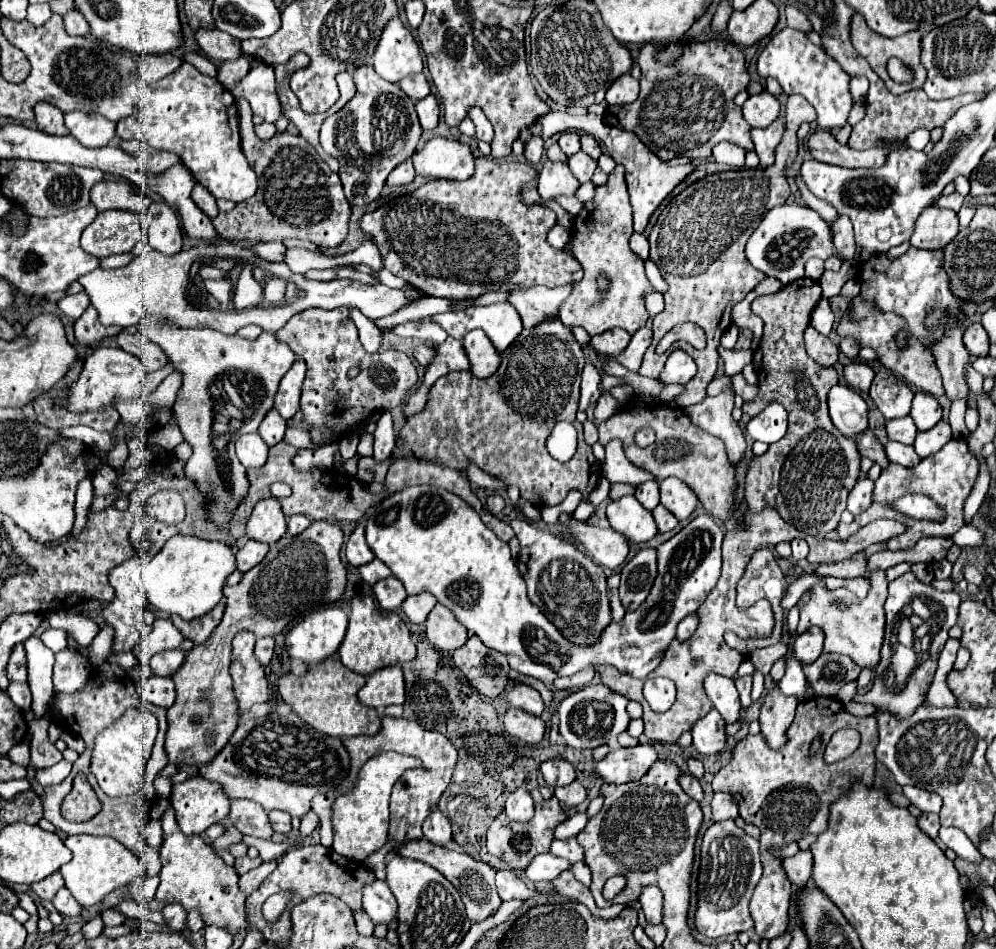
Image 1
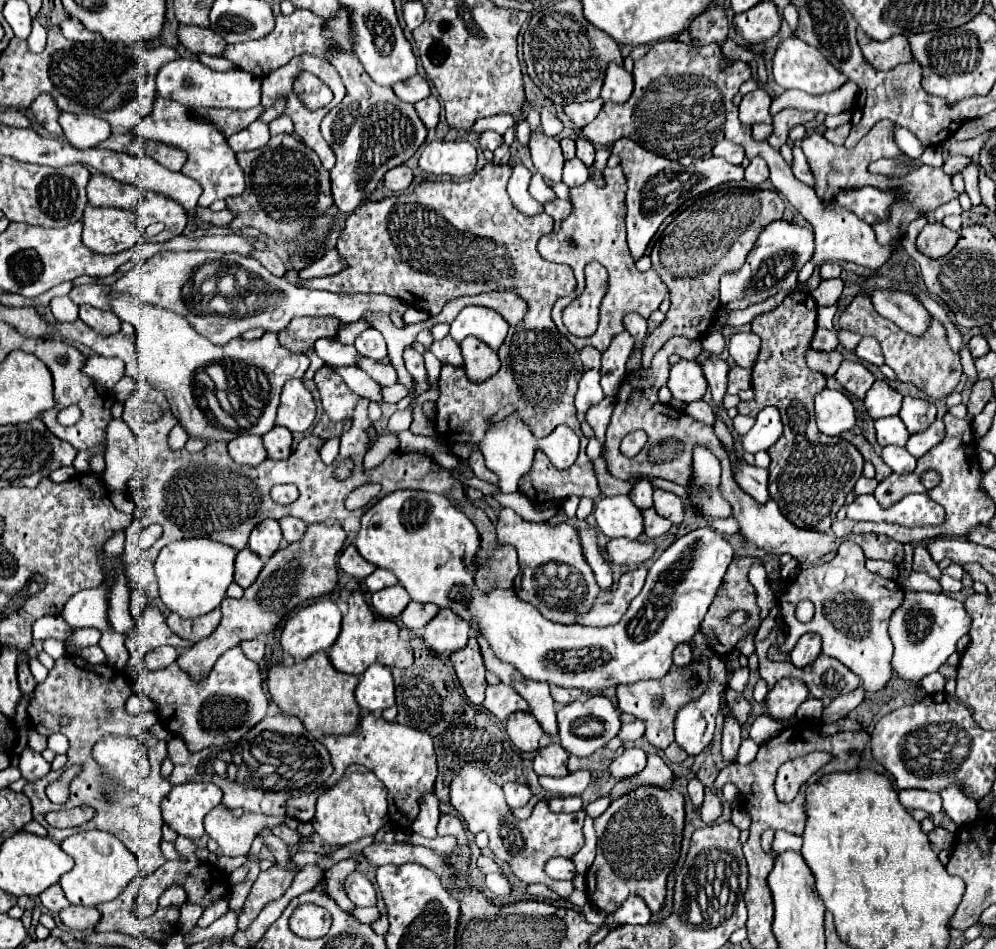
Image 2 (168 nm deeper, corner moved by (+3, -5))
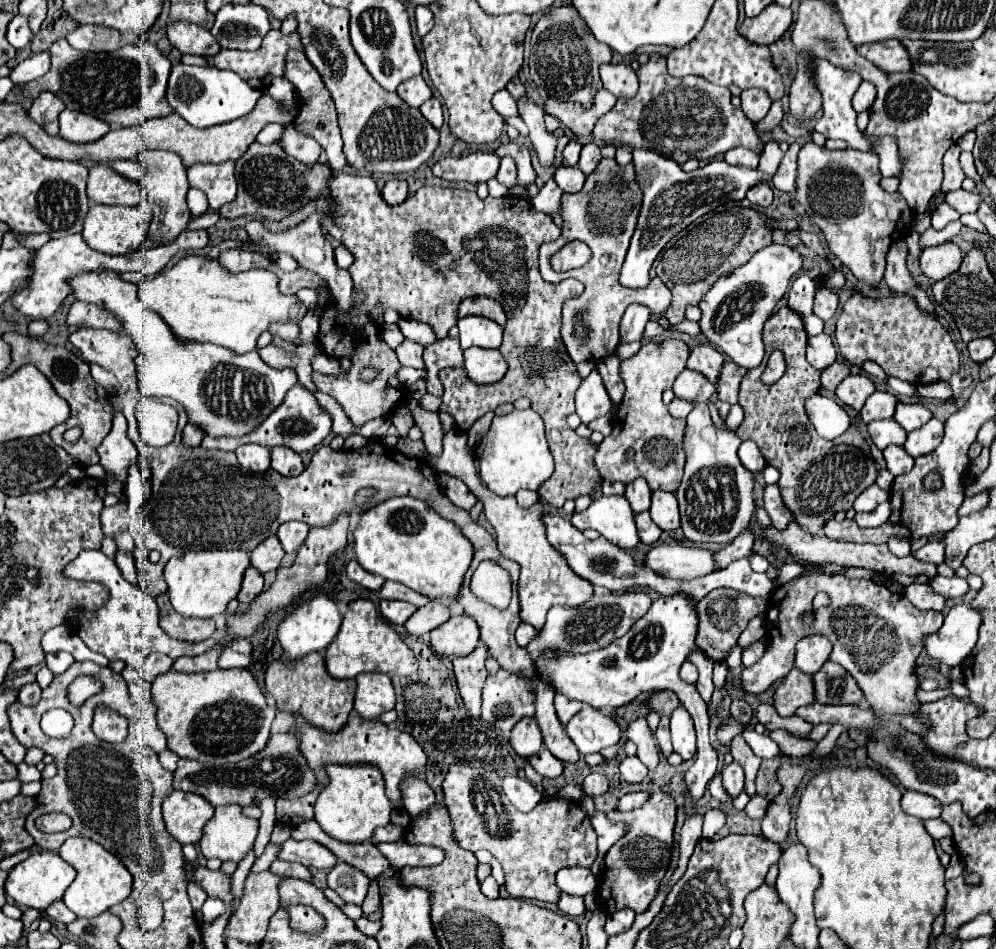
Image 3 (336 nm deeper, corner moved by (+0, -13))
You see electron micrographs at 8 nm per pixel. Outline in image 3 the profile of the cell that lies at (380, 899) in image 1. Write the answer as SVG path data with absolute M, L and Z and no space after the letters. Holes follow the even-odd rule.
M338 862L334 870L328 874L328 886L336 890L344 902L360 906L368 892L368 878L354 866Z

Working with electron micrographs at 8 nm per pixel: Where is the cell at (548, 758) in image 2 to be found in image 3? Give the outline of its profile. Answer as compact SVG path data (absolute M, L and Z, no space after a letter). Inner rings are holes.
M546 748L540 750L538 754L530 756L528 762L530 762L530 766L532 766L540 776L544 776L544 778L554 780L554 778L560 778L560 776L564 774L564 764L562 764L560 760L556 760Z

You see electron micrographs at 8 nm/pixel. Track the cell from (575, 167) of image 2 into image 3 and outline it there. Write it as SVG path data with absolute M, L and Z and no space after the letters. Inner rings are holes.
M560 166L558 172L554 174L554 180L564 192L576 192L576 190L580 190L584 186L586 176L584 176L584 172L580 172L578 166L574 166L574 168Z

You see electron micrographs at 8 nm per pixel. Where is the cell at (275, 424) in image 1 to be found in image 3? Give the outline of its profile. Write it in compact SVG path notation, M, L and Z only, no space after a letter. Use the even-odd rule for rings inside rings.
M276 446L270 452L272 452L272 470L280 472L282 476L298 476L304 470L304 464L298 452L292 452L284 446Z

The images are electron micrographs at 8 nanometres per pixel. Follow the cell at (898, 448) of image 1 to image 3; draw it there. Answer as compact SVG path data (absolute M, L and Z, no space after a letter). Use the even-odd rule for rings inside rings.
M888 446L884 450L884 458L886 458L888 470L892 476L908 474L912 470L912 464L914 464L914 458L908 456L908 452L902 446Z

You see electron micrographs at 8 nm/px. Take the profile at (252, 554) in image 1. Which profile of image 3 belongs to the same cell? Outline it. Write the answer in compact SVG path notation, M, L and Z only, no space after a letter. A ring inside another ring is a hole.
M248 566L248 572L244 572L244 580L242 580L242 590L238 594L238 602L240 604L250 604L262 590L264 590L262 574L256 572L256 568Z

